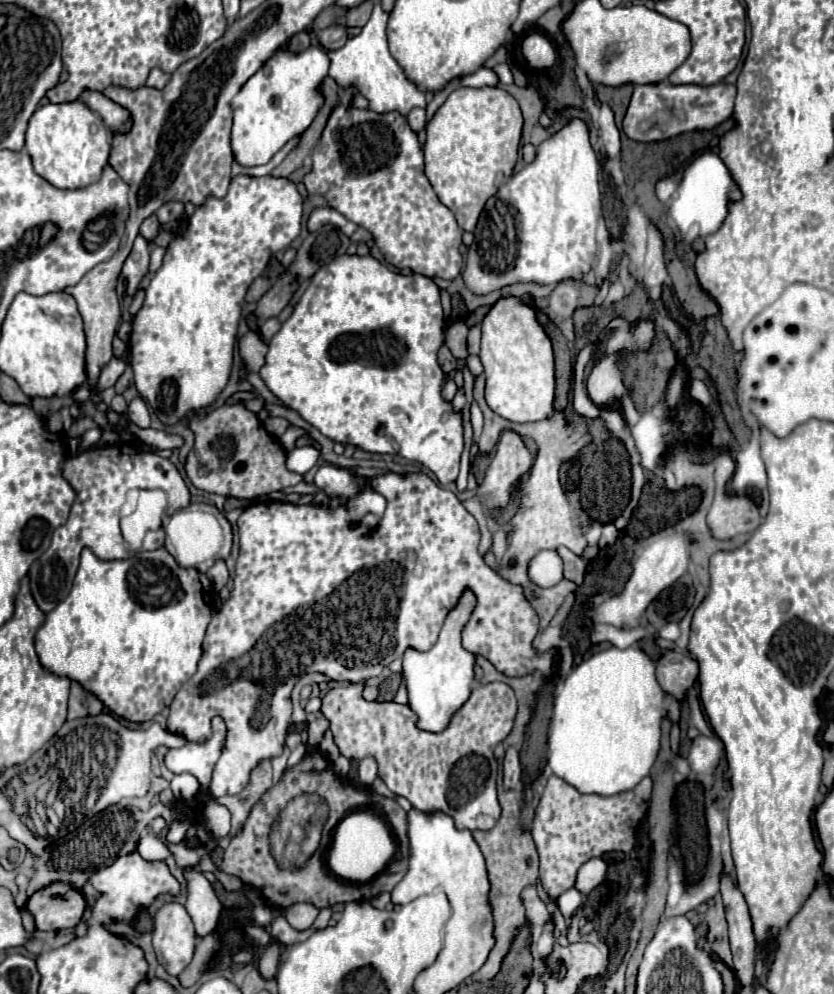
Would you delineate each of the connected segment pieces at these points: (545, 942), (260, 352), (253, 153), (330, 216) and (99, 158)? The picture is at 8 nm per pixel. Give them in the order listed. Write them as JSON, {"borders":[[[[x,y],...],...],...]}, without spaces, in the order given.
{"borders":[[[[546,923],[544,931],[542,931],[540,939],[538,939],[538,953],[540,953],[542,957],[548,957],[548,953],[550,953],[550,947],[552,947],[552,943],[554,943],[552,929],[554,929],[554,925],[552,925],[552,923]]],[[[248,331],[246,335],[242,335],[238,339],[238,347],[240,347],[240,355],[242,355],[242,359],[244,359],[246,365],[262,367],[266,351],[268,351],[268,345],[258,337],[258,333]]],[[[310,45],[300,53],[280,47],[236,93],[232,99],[230,147],[234,161],[242,167],[266,165],[290,139],[300,137],[316,119],[324,105],[322,81],[328,77],[330,57]]],[[[316,207],[316,209],[312,209],[312,213],[310,213],[310,217],[308,217],[308,231],[316,231],[316,229],[320,229],[322,225],[328,225],[328,223],[338,225],[338,227],[342,229],[342,233],[348,235],[348,237],[350,237],[350,235],[356,231],[356,227],[358,227],[358,225],[354,225],[352,221],[348,221],[342,213],[338,213],[338,211],[332,209],[332,207]]],[[[82,101],[62,103],[62,105],[48,103],[48,105],[38,107],[28,123],[26,151],[32,157],[36,173],[42,175],[48,183],[52,183],[58,189],[82,189],[82,187],[96,183],[102,177],[102,171],[108,165],[108,157],[110,157],[110,135],[108,135],[104,119],[96,115]]]]}

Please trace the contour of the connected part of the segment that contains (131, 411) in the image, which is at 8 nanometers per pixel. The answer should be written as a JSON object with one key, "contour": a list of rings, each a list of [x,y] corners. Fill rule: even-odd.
{"contour":[[[136,397],[136,399],[128,405],[128,415],[130,415],[130,419],[132,419],[138,427],[150,427],[150,411],[148,411],[148,405],[144,403],[142,397]]]}

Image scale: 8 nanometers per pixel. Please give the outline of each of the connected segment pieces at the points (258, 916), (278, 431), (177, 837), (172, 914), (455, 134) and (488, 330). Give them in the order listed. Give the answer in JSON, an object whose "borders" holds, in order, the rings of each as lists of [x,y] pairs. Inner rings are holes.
{"borders":[[[[254,907],[250,921],[252,921],[254,925],[260,925],[260,927],[264,927],[264,925],[272,923],[272,917],[270,917],[270,907]]],[[[274,417],[274,419],[268,419],[264,423],[264,427],[272,437],[282,437],[282,433],[290,427],[290,423],[286,419],[282,419],[282,417]]],[[[172,823],[170,829],[168,829],[166,839],[170,843],[180,843],[184,839],[184,835],[186,835],[186,829],[188,829],[188,823]]],[[[170,903],[156,913],[152,945],[160,965],[164,965],[170,975],[180,975],[180,971],[190,965],[196,949],[196,931],[182,905]]],[[[460,87],[448,95],[444,105],[434,113],[426,127],[426,177],[434,187],[438,199],[456,215],[458,225],[464,231],[474,231],[476,221],[486,205],[486,201],[510,181],[514,167],[518,163],[518,145],[522,137],[522,111],[516,99],[502,91],[500,87]]],[[[500,297],[482,319],[482,345],[480,361],[486,377],[486,403],[500,417],[514,423],[532,423],[550,419],[554,415],[554,353],[552,343],[544,327],[536,319],[534,307],[524,303],[520,297]]]]}

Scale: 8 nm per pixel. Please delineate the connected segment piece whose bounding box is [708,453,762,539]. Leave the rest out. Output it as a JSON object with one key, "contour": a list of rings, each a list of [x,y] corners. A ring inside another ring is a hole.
{"contour":[[[722,453],[716,459],[716,497],[708,513],[708,525],[716,539],[730,539],[740,533],[752,533],[762,517],[758,505],[748,495],[732,495],[728,481],[732,477],[728,469],[728,455]]]}

